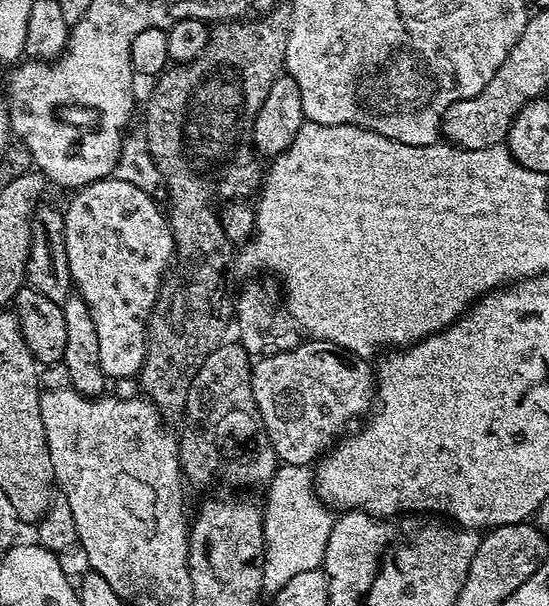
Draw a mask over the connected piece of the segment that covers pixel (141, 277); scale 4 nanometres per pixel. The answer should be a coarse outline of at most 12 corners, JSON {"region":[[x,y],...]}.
{"region":[[115,176],[64,206],[106,378],[136,378],[175,257],[168,216]]}

